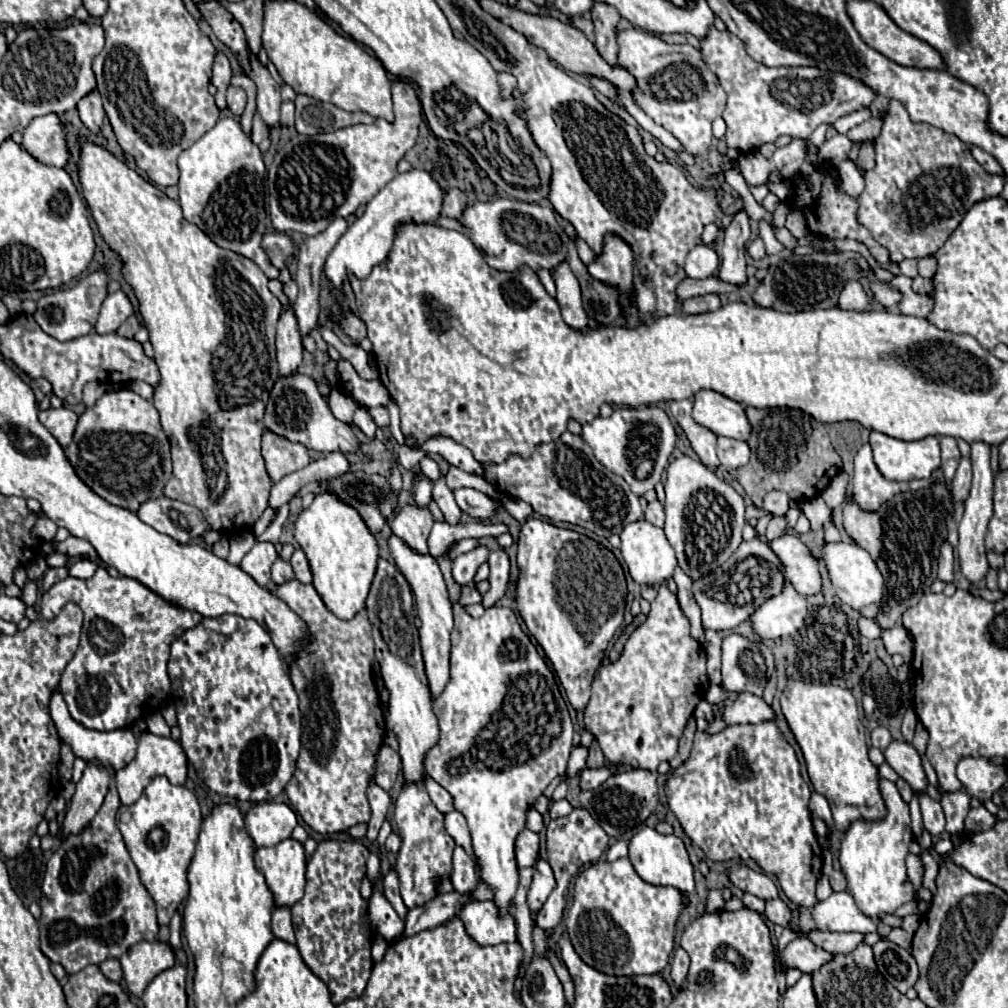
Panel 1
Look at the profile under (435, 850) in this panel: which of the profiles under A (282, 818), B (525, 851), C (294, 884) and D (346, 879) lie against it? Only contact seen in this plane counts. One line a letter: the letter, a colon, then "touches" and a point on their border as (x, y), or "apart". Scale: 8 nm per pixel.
A: apart
B: apart
C: apart
D: apart

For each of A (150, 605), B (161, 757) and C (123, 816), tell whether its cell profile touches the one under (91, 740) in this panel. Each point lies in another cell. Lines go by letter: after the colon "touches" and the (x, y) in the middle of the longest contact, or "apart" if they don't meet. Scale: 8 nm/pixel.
A: touches (82, 724)
B: touches (132, 758)
C: apart

